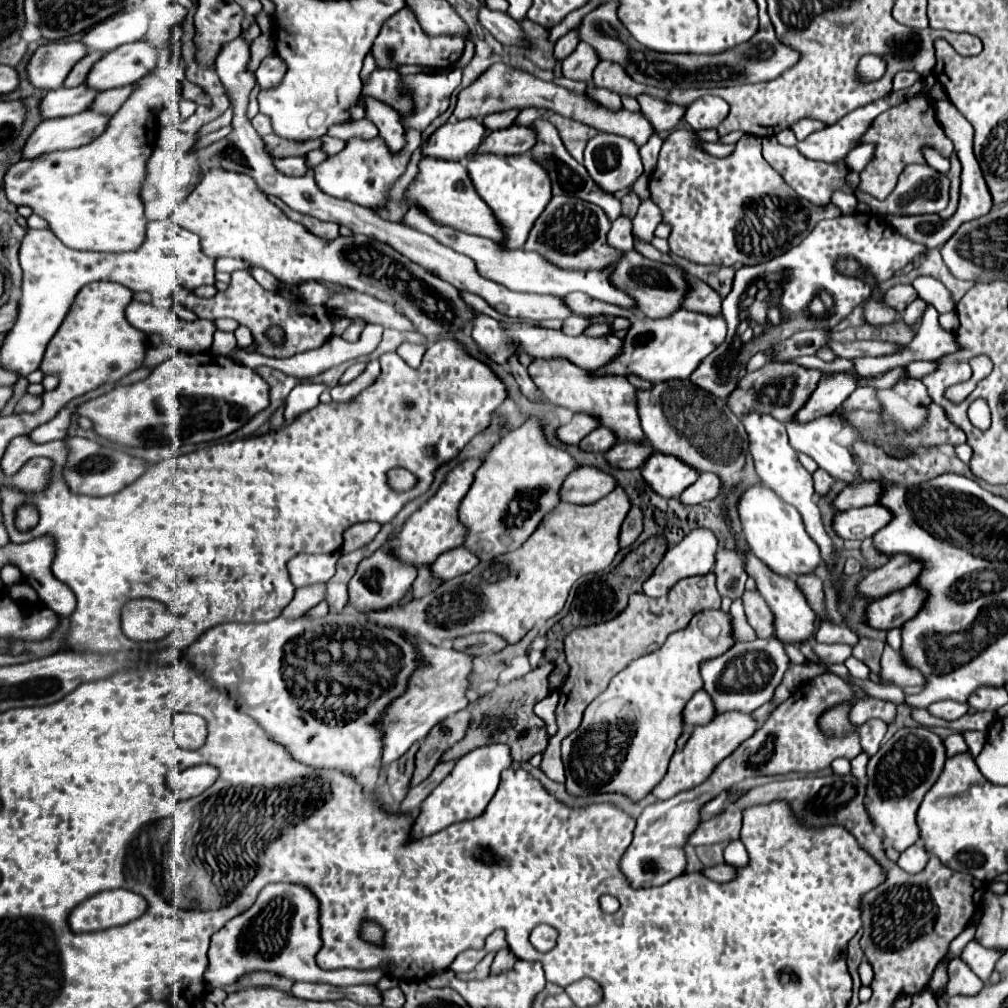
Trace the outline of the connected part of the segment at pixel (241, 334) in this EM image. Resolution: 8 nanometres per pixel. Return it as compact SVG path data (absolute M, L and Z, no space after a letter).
M239 326L234 335L237 340L237 346L240 348L246 348L254 342L251 331L245 326Z

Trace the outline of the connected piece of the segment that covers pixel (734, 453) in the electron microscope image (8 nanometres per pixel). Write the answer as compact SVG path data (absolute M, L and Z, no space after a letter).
M689 379L655 383L649 391L637 391L637 411L643 433L657 451L681 455L685 463L693 463L699 471L715 471L721 475L725 487L731 485L733 473L743 469L747 439L741 419L725 405L725 401L709 395Z

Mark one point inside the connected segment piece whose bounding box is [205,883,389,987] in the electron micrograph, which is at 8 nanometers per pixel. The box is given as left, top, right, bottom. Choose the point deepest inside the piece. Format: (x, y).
(279, 934)

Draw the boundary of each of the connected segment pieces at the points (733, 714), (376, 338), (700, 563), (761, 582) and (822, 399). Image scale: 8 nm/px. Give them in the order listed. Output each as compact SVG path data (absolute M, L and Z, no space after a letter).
M725 711L725 713L719 713L711 723L697 725L693 729L687 745L681 751L673 753L673 757L669 761L669 771L661 779L661 783L653 789L653 795L657 799L669 799L669 797L677 795L679 791L693 789L693 787L701 785L713 773L713 769L727 755L731 755L731 751L735 751L745 739L749 739L757 731L757 727L759 725L753 719L753 715L751 713L741 713L741 711Z
M369 323L369 325L365 327L361 339L355 341L355 343L349 343L349 341L345 341L345 339L341 339L341 337L333 337L329 343L325 343L325 347L311 349L311 351L303 351L303 353L297 353L297 355L293 355L293 357L287 357L287 359L273 359L273 357L259 355L257 351L237 349L235 355L233 355L233 359L235 359L237 363L241 363L241 365L251 367L251 369L257 369L257 367L263 367L263 365L265 365L265 367L271 367L271 369L279 369L279 371L283 371L283 373L287 373L287 375L293 375L293 377L297 377L297 379L309 379L309 377L315 377L315 375L323 373L325 369L329 369L329 367L333 367L333 365L341 365L341 363L345 363L345 361L349 361L349 359L353 361L353 359L359 359L359 357L363 357L363 355L369 355L369 353L379 345L383 331L385 331L383 325Z
M697 527L693 529L691 533L687 533L683 537L681 543L677 543L675 547L669 547L663 561L657 565L657 571L647 579L647 583L643 585L643 591L645 595L649 597L661 597L669 591L669 587L673 583L677 583L679 579L685 579L685 577L691 577L691 575L705 575L713 569L715 565L715 553L717 553L717 537L711 529L705 529L705 527Z
M747 553L747 567L745 569L747 569L749 575L755 577L757 591L763 595L763 599L767 601L767 605L771 607L771 611L775 615L775 633L785 643L795 645L795 647L811 641L813 633L815 633L815 613L805 603L805 595L799 591L795 581L791 577L783 577L783 575L777 575L773 571L769 571L769 567L765 567L765 563L761 563L761 559L757 559L751 553Z
M831 373L825 375L817 387L817 391L809 397L805 407L795 415L795 419L817 419L821 415L829 415L837 411L843 401L857 389L855 375L851 373Z

